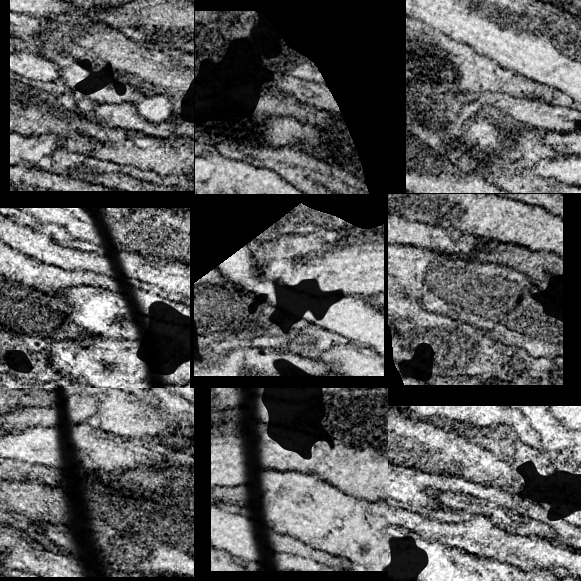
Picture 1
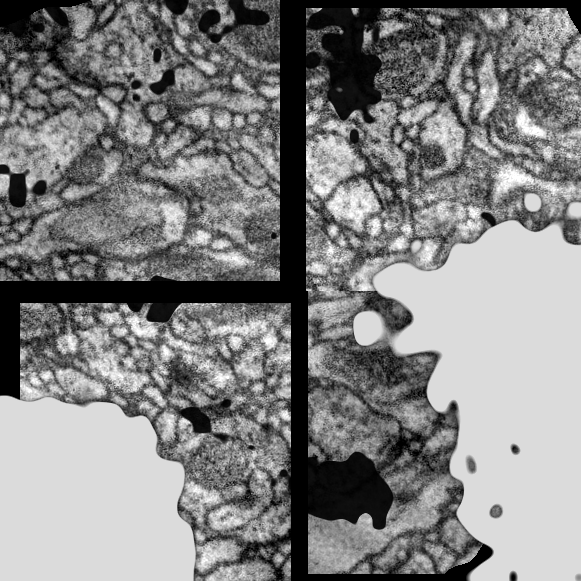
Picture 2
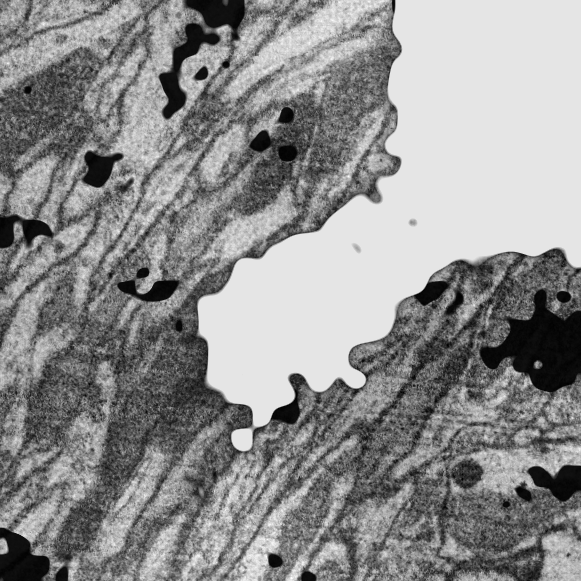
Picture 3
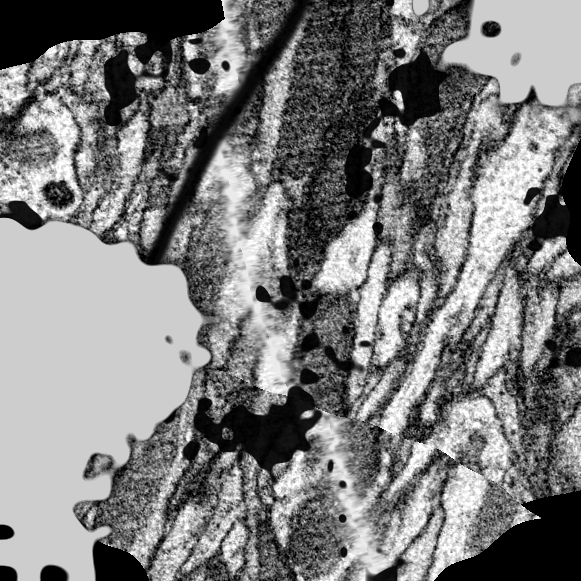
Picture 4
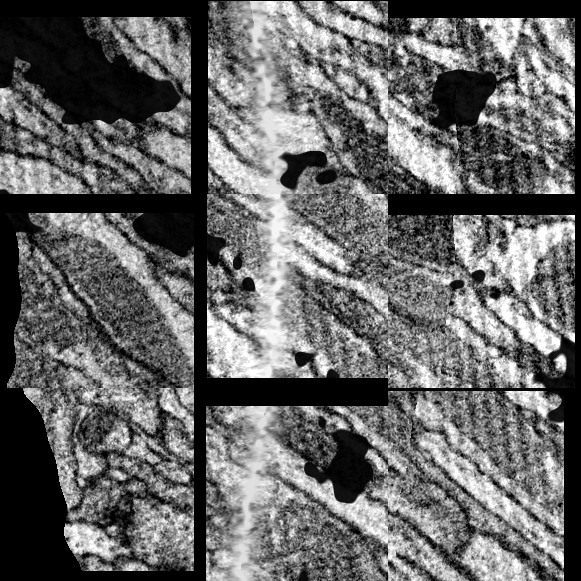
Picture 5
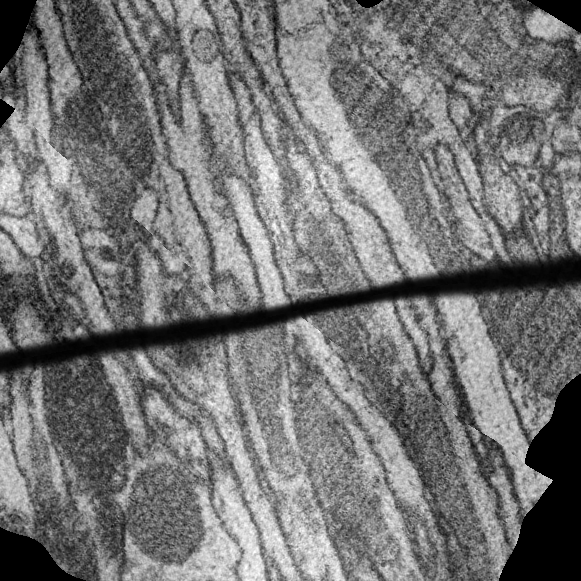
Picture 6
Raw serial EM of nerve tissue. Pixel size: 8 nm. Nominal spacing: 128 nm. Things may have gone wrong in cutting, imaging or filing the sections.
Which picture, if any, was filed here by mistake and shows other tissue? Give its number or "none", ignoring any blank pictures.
2

